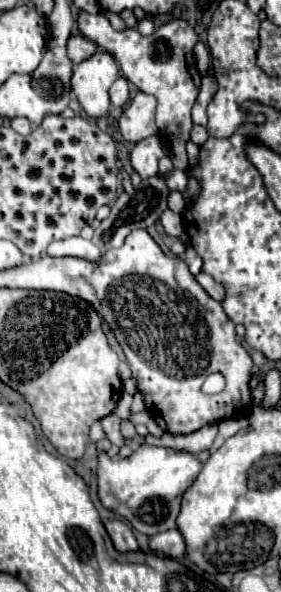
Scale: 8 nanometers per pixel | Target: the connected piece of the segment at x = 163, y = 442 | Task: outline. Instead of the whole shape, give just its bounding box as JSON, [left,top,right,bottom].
[146,426,216,454]

